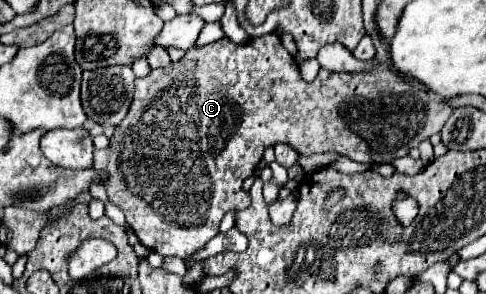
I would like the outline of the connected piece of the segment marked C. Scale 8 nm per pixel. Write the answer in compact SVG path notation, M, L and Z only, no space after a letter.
M273 32L273 34L263 34L257 38L247 40L245 44L235 44L229 38L221 38L209 46L203 48L189 48L185 58L181 62L173 62L171 66L163 68L163 70L151 70L151 74L147 78L137 78L135 80L135 96L133 96L133 104L129 114L125 116L125 120L117 126L115 136L111 138L111 146L105 150L95 150L95 166L101 170L109 172L109 180L105 184L107 194L111 198L111 202L115 206L119 206L125 214L127 224L133 228L133 232L137 234L137 238L141 240L143 246L165 254L165 256L189 256L195 250L203 248L217 232L219 232L219 222L223 220L223 216L229 210L237 210L243 208L243 198L249 198L249 194L243 190L243 180L249 178L259 160L263 158L263 152L267 146L274 146L278 142L286 143L295 148L299 154L325 154L325 152L335 152L341 156L347 156L349 160L355 162L367 162L367 164L383 164L383 162L391 162L393 158L403 158L409 154L411 148L419 146L419 142L427 140L431 134L441 132L441 128L445 126L447 118L451 116L453 108L445 102L435 102L427 90L419 90L413 82L397 76L387 64L383 62L375 62L375 66L369 72L329 72L329 70L319 70L315 82L305 82L299 74L299 66L295 62L295 58L283 48L281 38Z

